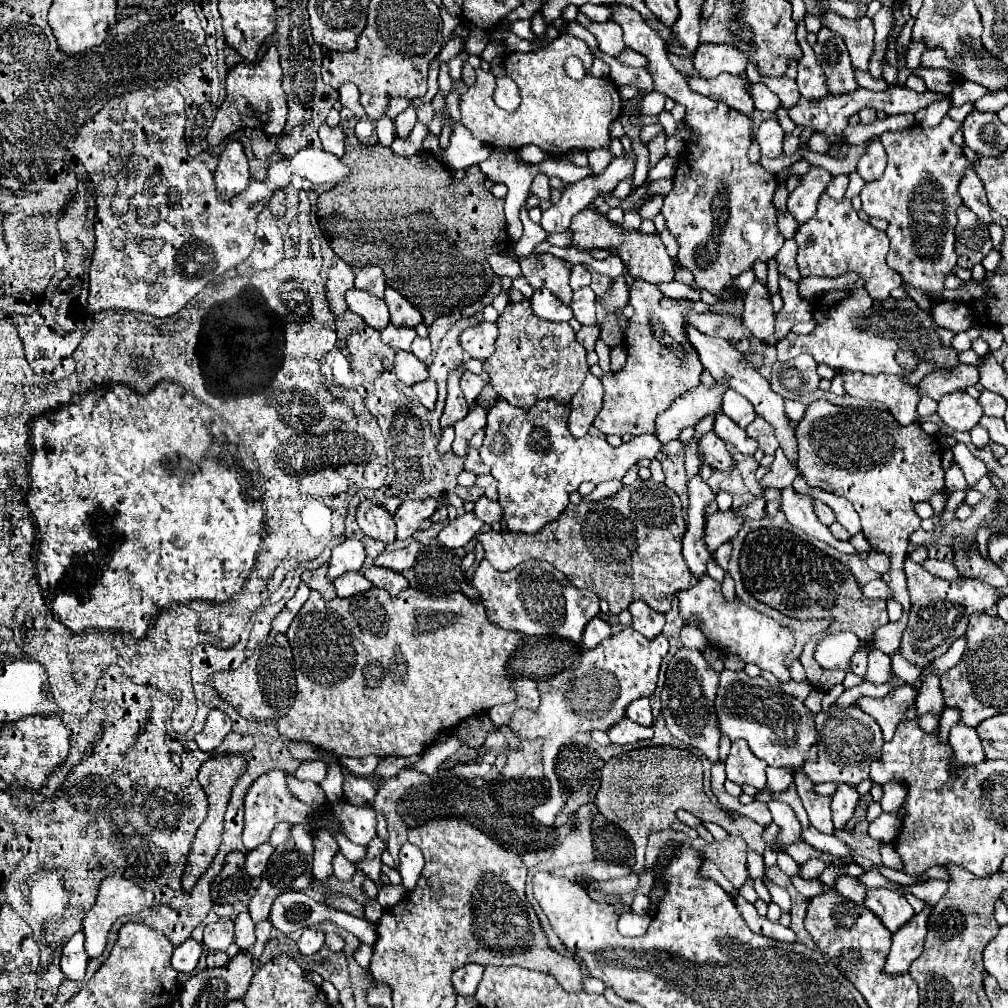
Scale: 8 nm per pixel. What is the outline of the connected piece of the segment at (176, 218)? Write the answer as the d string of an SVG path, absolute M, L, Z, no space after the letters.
M163 86L163 88L143 88L143 90L135 90L135 92L127 92L121 96L121 106L113 106L113 102L109 102L95 118L93 122L89 122L87 126L81 128L81 134L75 140L75 150L77 150L77 158L79 162L85 166L93 186L95 186L95 194L97 194L97 218L95 218L95 252L91 258L91 270L89 270L89 302L87 302L87 310L89 312L99 312L99 310L135 310L135 312L143 312L143 314L151 314L157 318L165 318L165 316L173 316L175 312L179 312L195 294L201 292L203 286L207 286L209 282L213 282L215 278L219 278L225 270L235 268L237 264L241 264L253 250L255 244L255 218L257 214L265 208L265 204L269 202L271 194L283 186L287 186L291 182L291 176L297 174L313 184L341 184L345 180L349 180L349 170L345 168L345 164L341 164L341 160L335 154L329 154L325 150L315 150L315 148L305 148L299 150L293 158L289 160L281 160L281 162L273 162L267 170L267 180L265 182L251 182L237 198L231 198L227 202L221 202L213 192L211 192L211 172L207 170L207 166L195 158L189 156L187 152L187 142L183 136L185 130L185 102L183 96L179 94L177 88L173 86Z

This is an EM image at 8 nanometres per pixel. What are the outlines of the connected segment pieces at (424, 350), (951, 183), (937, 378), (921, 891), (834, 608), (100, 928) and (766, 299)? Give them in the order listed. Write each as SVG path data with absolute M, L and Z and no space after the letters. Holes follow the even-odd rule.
M417 336L417 338L413 340L411 352L413 352L419 360L427 360L429 354L431 354L431 342L429 342L429 338L421 338L421 336Z
M945 116L935 128L919 128L913 136L899 136L899 132L885 132L881 136L887 150L887 168L881 178L867 182L861 190L863 210L867 216L889 220L887 236L891 250L887 264L895 268L905 284L925 292L941 292L945 276L957 266L955 254L955 224L957 208L963 206L957 192L965 168L973 164L963 154L963 148L953 144L953 132L961 130L961 122Z
M959 364L957 368L949 370L935 370L927 374L921 380L919 392L921 396L929 396L935 402L939 402L945 394L955 392L955 390L965 390L969 386L975 386L979 382L979 374L975 366L969 364Z
M927 880L925 884L905 886L905 890L915 894L919 900L925 900L927 904L937 904L937 900L941 900L941 896L945 896L945 888L949 888L945 880Z
M779 512L773 518L763 518L759 522L747 524L731 540L733 554L729 562L729 574L735 580L736 595L739 598L755 596L767 606L777 608L783 614L795 616L795 618L833 618L835 622L829 626L827 632L851 630L859 638L871 638L879 626L889 622L885 600L873 600L863 596L855 576L847 566L843 566L833 556L827 556L827 554L821 556L821 552L817 554L813 546L815 538L807 534L797 534L797 536L795 534L797 532L793 532L791 524L787 524L785 516ZM739 566L741 566L741 572L739 572ZM741 574L743 574L743 580L741 580ZM743 582L753 596L745 590Z
M119 872L115 874L109 874L107 878L101 880L101 886L99 886L99 896L97 896L97 902L95 906L89 910L87 918L83 920L83 932L85 932L85 950L87 950L87 956L89 958L97 958L103 954L105 950L105 944L107 944L107 934L113 926L113 922L125 914L137 914L141 912L143 908L149 908L153 904L153 892L149 890L143 890L139 888L137 884L133 884L131 880L123 878Z
M755 280L745 296L743 324L759 340L767 340L775 334L775 310L771 304L771 294L767 282Z

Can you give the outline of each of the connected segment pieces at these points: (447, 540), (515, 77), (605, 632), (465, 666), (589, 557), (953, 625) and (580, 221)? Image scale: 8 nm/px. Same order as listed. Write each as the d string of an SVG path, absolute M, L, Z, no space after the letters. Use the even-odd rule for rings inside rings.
M467 512L455 520L451 520L441 532L439 532L439 542L445 544L447 548L461 548L465 546L473 536L479 534L483 522L473 516L473 512Z
M561 34L539 52L511 52L505 58L503 66L505 74L519 86L519 108L515 112L501 110L493 102L493 92L497 86L495 74L479 68L475 84L469 86L459 100L461 122L477 140L489 146L507 146L511 150L519 150L527 144L535 144L549 156L565 156L573 148L579 148L583 152L611 152L609 126L621 114L621 96L611 78L597 78L589 72L591 64L593 54L589 46L569 34ZM569 56L577 56L583 62L583 68L587 72L585 78L573 80L567 76L565 60Z
M593 618L585 626L585 632L583 632L583 638L581 638L581 646L585 650L597 648L597 644L601 644L601 640L605 640L609 636L611 636L611 626L607 622L603 622L601 618Z
M409 586L409 588L405 588L397 596L389 596L383 588L369 588L367 592L361 592L361 596L333 598L329 602L319 592L311 592L309 600L303 604L299 614L291 622L291 626L287 630L287 638L289 638L289 644L293 648L297 694L295 694L295 702L293 702L291 710L287 712L287 716L283 716L283 718L279 718L275 722L279 734L285 736L287 740L315 744L317 748L335 752L337 756L351 756L351 758L357 756L357 758L363 758L363 756L369 756L369 754L379 754L379 756L389 756L389 754L413 756L413 754L421 754L425 748L431 746L435 734L457 726L461 720L465 720L469 716L487 712L493 706L513 704L515 698L517 698L517 692L513 688L513 682L517 680L517 676L513 676L509 672L507 662L509 662L509 656L513 654L513 650L517 650L521 646L525 634L497 628L497 624L493 624L487 618L487 612L485 612L485 606L481 604L481 598L471 600L463 592L431 596L431 594L419 592L419 590Z
M635 480L631 486L625 486L621 492L617 492L611 498L603 498L599 502L587 502L581 500L577 506L569 504L557 520L551 520L545 524L541 532L535 534L523 534L523 532L483 532L479 536L485 558L495 570L511 570L519 562L525 560L545 560L551 562L557 570L561 570L573 586L577 588L591 588L597 592L601 600L609 604L609 610L613 614L623 612L631 602L643 600L649 604L655 612L669 612L671 602L679 590L689 588L691 572L685 568L685 560L681 554L681 538L685 532L685 520L681 516L681 500L679 496L669 490L665 484L659 484L655 480Z
M913 560L905 562L905 576L907 576L907 590L911 596L911 616L903 632L899 652L907 662L919 668L943 656L947 648L965 634L967 620L971 614L987 612L999 600L999 594L995 592L995 588L977 578L947 582L929 574Z
M585 208L573 218L571 224L573 230L573 246L577 248L609 248L619 254L619 258L629 266L629 272L633 278L657 284L657 282L671 282L673 280L673 264L671 256L667 254L661 238L657 236L643 236L641 232L625 232L621 226L611 224L609 220L597 216L591 208Z

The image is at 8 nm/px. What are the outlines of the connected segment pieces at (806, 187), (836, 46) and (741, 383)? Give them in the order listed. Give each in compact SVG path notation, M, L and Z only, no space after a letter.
M811 168L809 174L803 176L801 184L795 188L795 192L789 194L787 210L789 214L799 222L807 222L815 214L815 204L819 194L825 190L827 182L831 180L831 174L823 168Z
M821 28L817 34L817 44L813 46L817 54L817 62L823 66L825 82L831 96L841 96L855 92L857 80L853 76L849 52L843 44L843 38L833 34L829 28Z
M689 326L687 332L685 332L685 336L689 336L689 344L693 344L693 348L695 348L695 352L697 352L701 364L713 374L713 378L715 378L715 380L727 380L727 384L729 384L733 390L737 390L739 394L743 394L743 396L755 406L757 416L765 418L765 420L773 426L775 436L777 436L781 448L785 450L787 458L791 458L791 460L797 464L797 440L795 440L795 432L793 432L793 428L789 426L789 420L787 420L785 410L783 410L783 402L785 402L785 400L783 400L781 396L777 396L777 394L771 390L769 382L767 382L759 372L753 372L751 368L745 366L743 354L737 352L731 342L727 342L727 340L723 340L723 338L705 336L705 334L699 332L695 326Z

